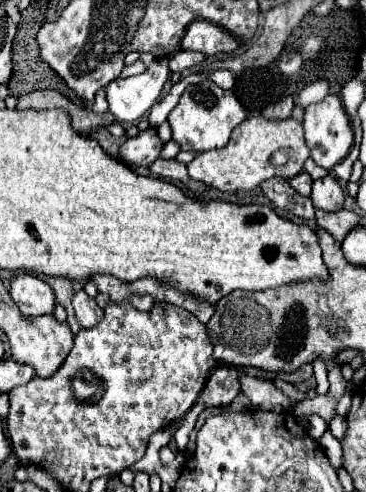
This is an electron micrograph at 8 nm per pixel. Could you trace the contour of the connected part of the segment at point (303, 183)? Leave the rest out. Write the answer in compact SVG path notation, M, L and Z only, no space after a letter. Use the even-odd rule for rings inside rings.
M301 172L301 174L297 174L295 178L291 178L289 184L291 184L301 196L309 196L309 192L311 192L311 184L313 184L313 178L311 178L307 172Z

